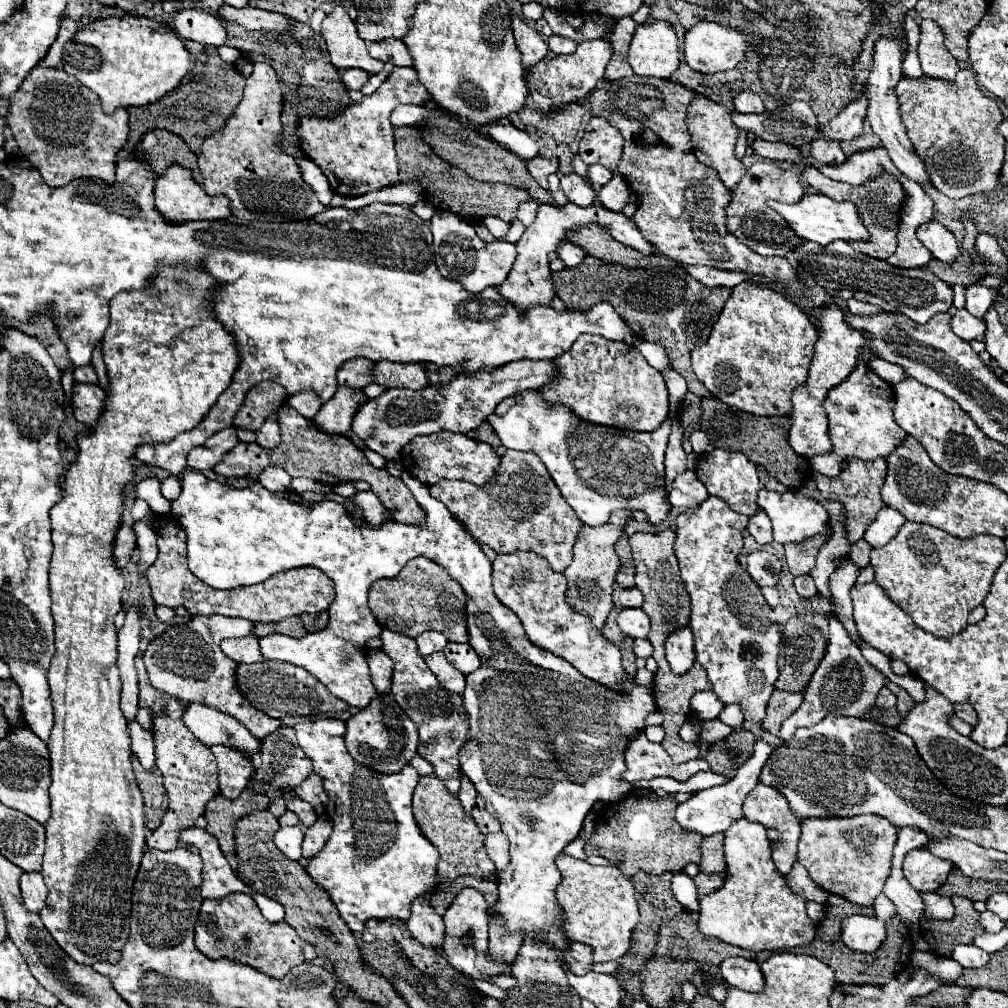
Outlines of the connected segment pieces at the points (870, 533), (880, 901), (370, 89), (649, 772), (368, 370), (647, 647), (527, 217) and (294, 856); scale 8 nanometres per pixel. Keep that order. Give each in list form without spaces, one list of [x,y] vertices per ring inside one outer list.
[[[885,506],[879,510],[877,518],[873,520],[873,524],[867,528],[863,540],[867,540],[873,548],[877,546],[885,546],[897,532],[899,528],[905,524],[903,514],[899,514],[897,510]]]
[[[877,896],[873,908],[875,908],[875,916],[877,916],[881,922],[887,922],[889,918],[895,916],[895,906],[893,906],[893,902],[891,902],[887,896]]]
[[[385,64],[385,68],[383,68],[379,74],[373,74],[373,76],[367,80],[367,84],[361,88],[361,92],[363,92],[363,94],[373,94],[373,92],[387,80],[387,76],[391,74],[391,70],[393,70],[393,64]]]
[[[635,734],[625,748],[625,774],[627,782],[635,780],[651,780],[657,776],[669,776],[679,782],[689,780],[697,772],[709,770],[709,764],[701,758],[689,760],[685,764],[673,764],[671,756],[665,752],[661,744],[653,744],[645,738],[645,734]]]
[[[365,358],[349,360],[339,370],[337,380],[339,380],[339,384],[345,384],[345,386],[365,388],[365,386],[373,384],[373,368],[375,368],[375,362],[369,362]]]
[[[637,638],[633,642],[633,652],[635,652],[637,658],[649,658],[653,654],[653,646],[647,638]]]
[[[527,200],[527,202],[523,202],[523,204],[519,206],[517,218],[519,218],[521,222],[533,222],[533,220],[535,220],[535,212],[537,212],[537,208],[539,208],[539,204],[537,204],[537,202]]]
[[[301,824],[279,828],[275,834],[275,846],[293,862],[301,862],[301,842],[305,828]]]

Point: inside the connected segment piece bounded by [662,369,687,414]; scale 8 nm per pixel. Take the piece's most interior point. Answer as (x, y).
(676, 385)

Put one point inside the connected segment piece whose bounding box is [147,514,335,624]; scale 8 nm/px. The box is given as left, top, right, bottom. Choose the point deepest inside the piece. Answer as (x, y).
(306, 590)

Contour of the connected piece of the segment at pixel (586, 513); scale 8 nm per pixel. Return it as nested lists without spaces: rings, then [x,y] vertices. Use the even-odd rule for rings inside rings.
[[[517,392],[515,398],[517,402],[509,408],[505,416],[492,417],[491,414],[487,417],[487,421],[495,428],[505,448],[535,452],[543,460],[557,488],[561,490],[569,506],[577,512],[583,524],[601,526],[605,524],[607,516],[617,508],[645,512],[647,522],[653,526],[661,524],[669,516],[671,504],[665,492],[665,468],[663,468],[663,454],[671,430],[669,418],[655,432],[621,432],[619,428],[605,428],[593,422],[585,422],[583,418],[577,418],[577,414],[573,414],[567,406],[545,402],[539,392]]]

